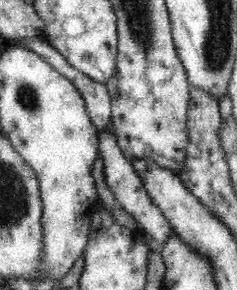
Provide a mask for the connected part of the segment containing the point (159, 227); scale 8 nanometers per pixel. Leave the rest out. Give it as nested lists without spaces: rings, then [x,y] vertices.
[[[110,129],[98,131],[99,136],[99,154],[102,156],[104,164],[104,177],[108,189],[112,191],[117,201],[117,206],[124,208],[144,229],[156,240],[156,243],[164,243],[174,231],[170,222],[164,217],[164,214],[154,205],[152,198],[149,196],[147,189],[144,187],[140,176],[133,168],[132,162],[128,159],[118,145],[117,137],[112,134]]]

